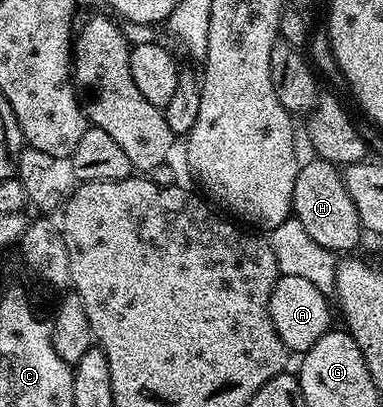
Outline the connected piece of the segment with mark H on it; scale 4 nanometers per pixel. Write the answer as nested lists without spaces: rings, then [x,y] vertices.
[[[311,158],[301,163],[298,174],[294,178],[294,194],[292,195],[292,212],[294,219],[302,222],[306,234],[318,242],[318,246],[326,246],[326,250],[337,254],[348,254],[360,240],[362,225],[358,218],[358,210],[354,206],[354,198],[350,198],[350,190],[346,190],[341,169],[329,161]]]

